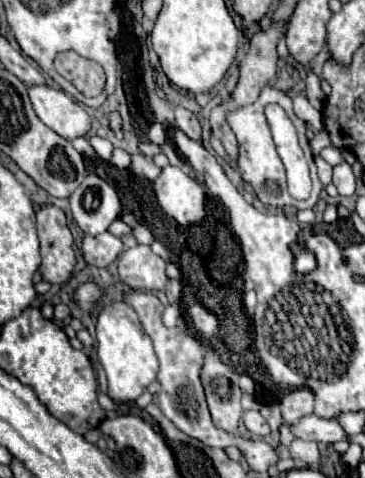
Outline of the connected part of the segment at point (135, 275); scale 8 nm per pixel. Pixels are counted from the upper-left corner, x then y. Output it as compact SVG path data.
M134 246L118 258L118 272L124 284L142 292L164 290L168 278L164 274L166 262L156 256L150 246Z

